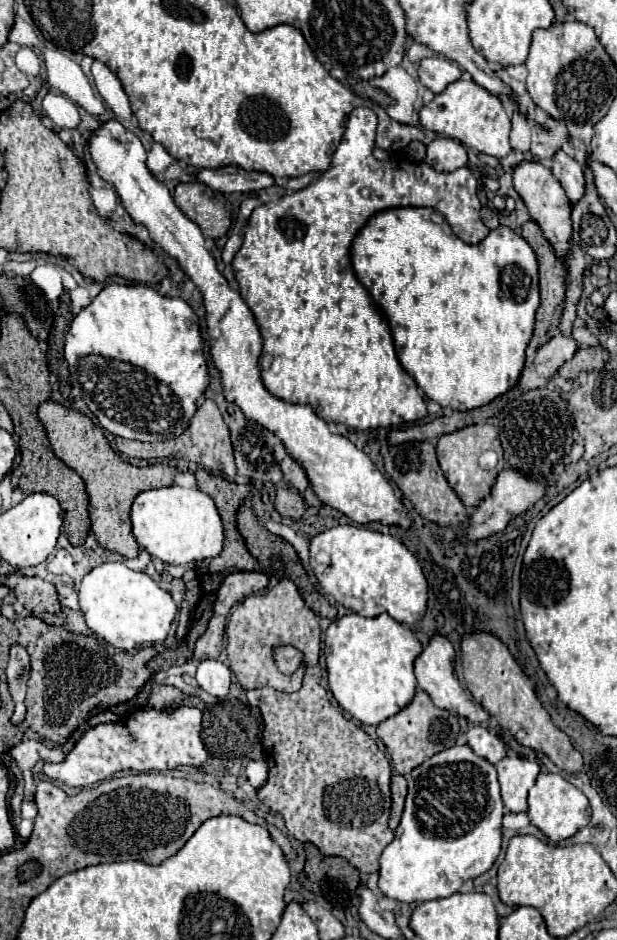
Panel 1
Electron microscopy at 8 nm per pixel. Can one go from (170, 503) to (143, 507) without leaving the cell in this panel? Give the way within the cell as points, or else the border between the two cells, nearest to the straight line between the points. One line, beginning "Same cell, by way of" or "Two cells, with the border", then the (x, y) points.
Same cell, by way of (156, 511)

